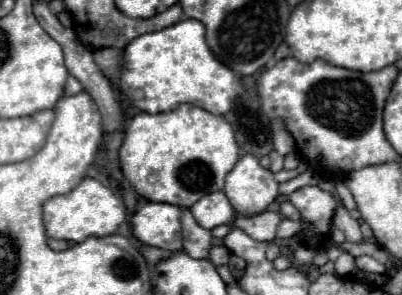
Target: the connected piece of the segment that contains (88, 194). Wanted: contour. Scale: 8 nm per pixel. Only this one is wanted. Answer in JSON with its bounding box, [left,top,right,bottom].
[43,178,127,242]

